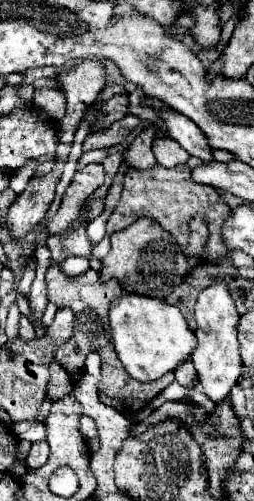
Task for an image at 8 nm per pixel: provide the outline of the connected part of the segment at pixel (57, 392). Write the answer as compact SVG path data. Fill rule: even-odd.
M56 362L50 364L50 382L48 382L48 396L50 400L60 400L72 392L70 376L64 368L60 368Z

